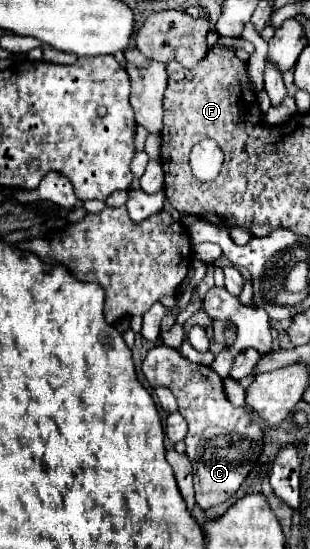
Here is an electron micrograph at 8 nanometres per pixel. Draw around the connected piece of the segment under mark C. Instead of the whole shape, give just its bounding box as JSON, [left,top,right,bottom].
[141,346,265,510]

